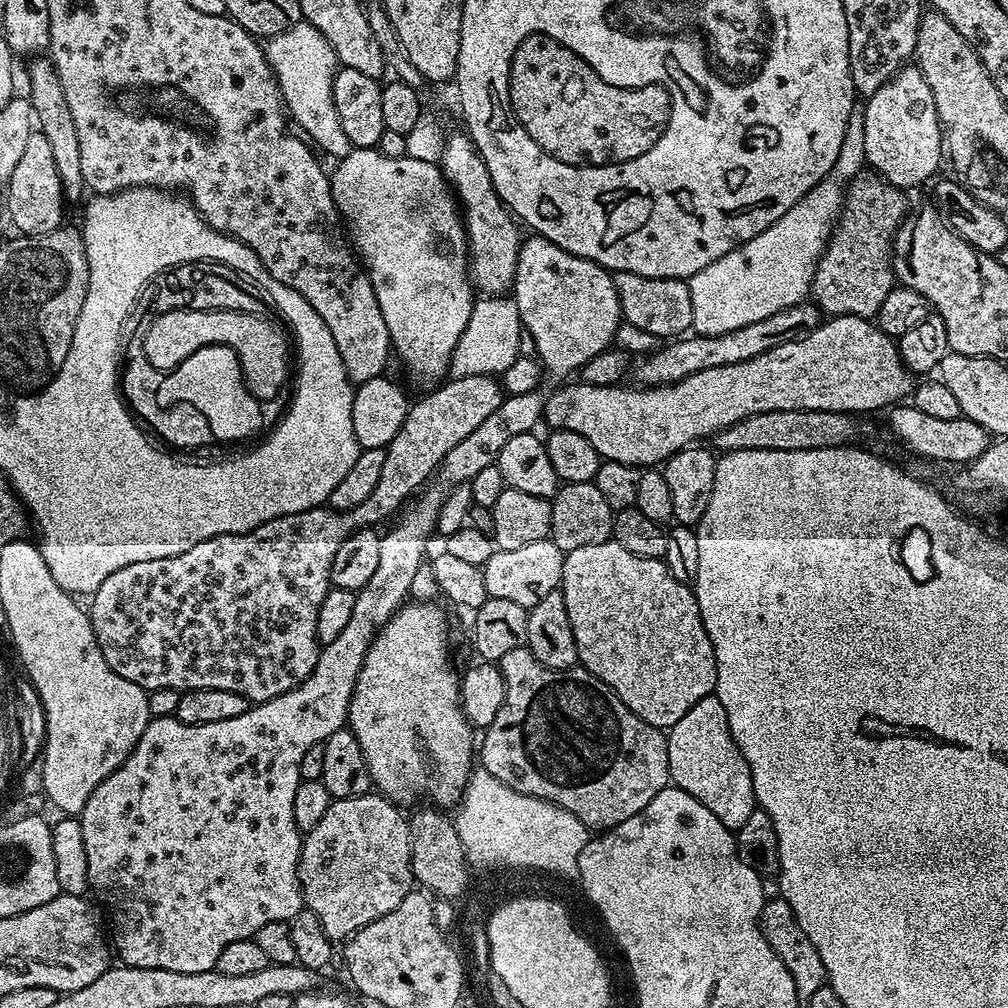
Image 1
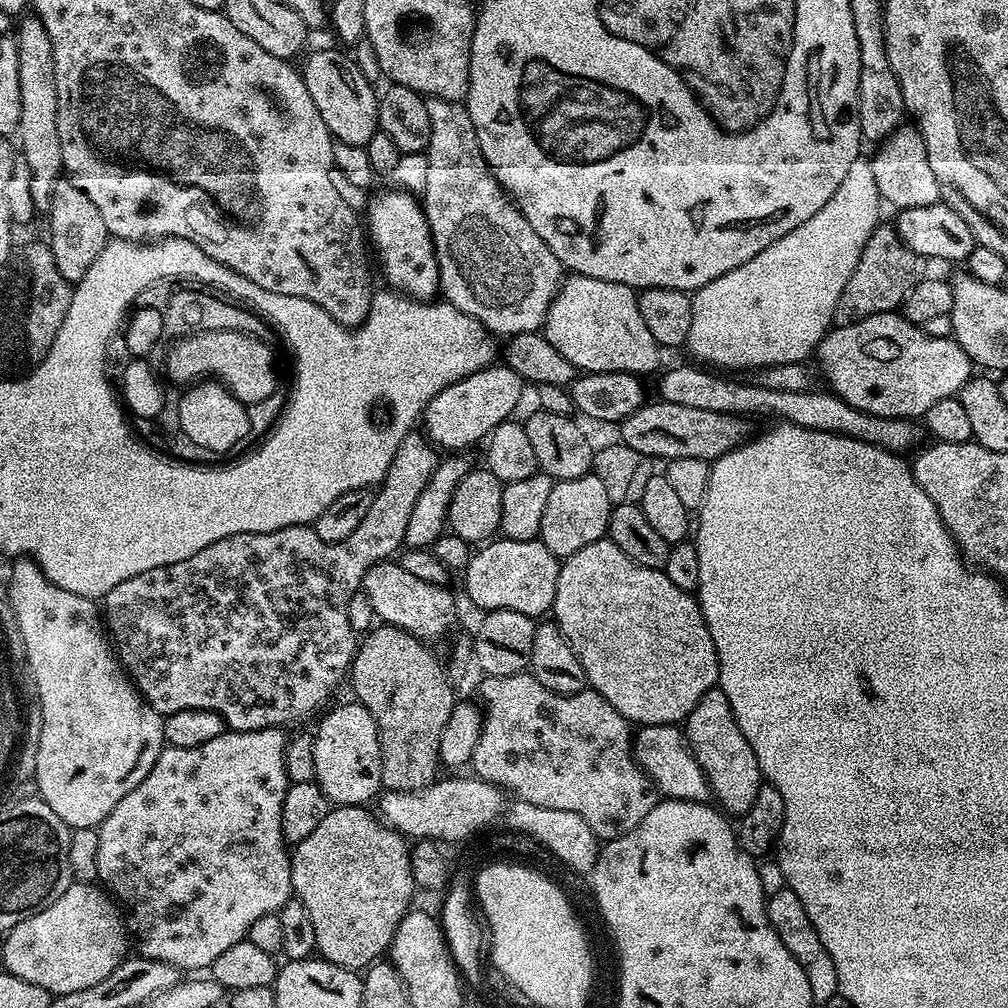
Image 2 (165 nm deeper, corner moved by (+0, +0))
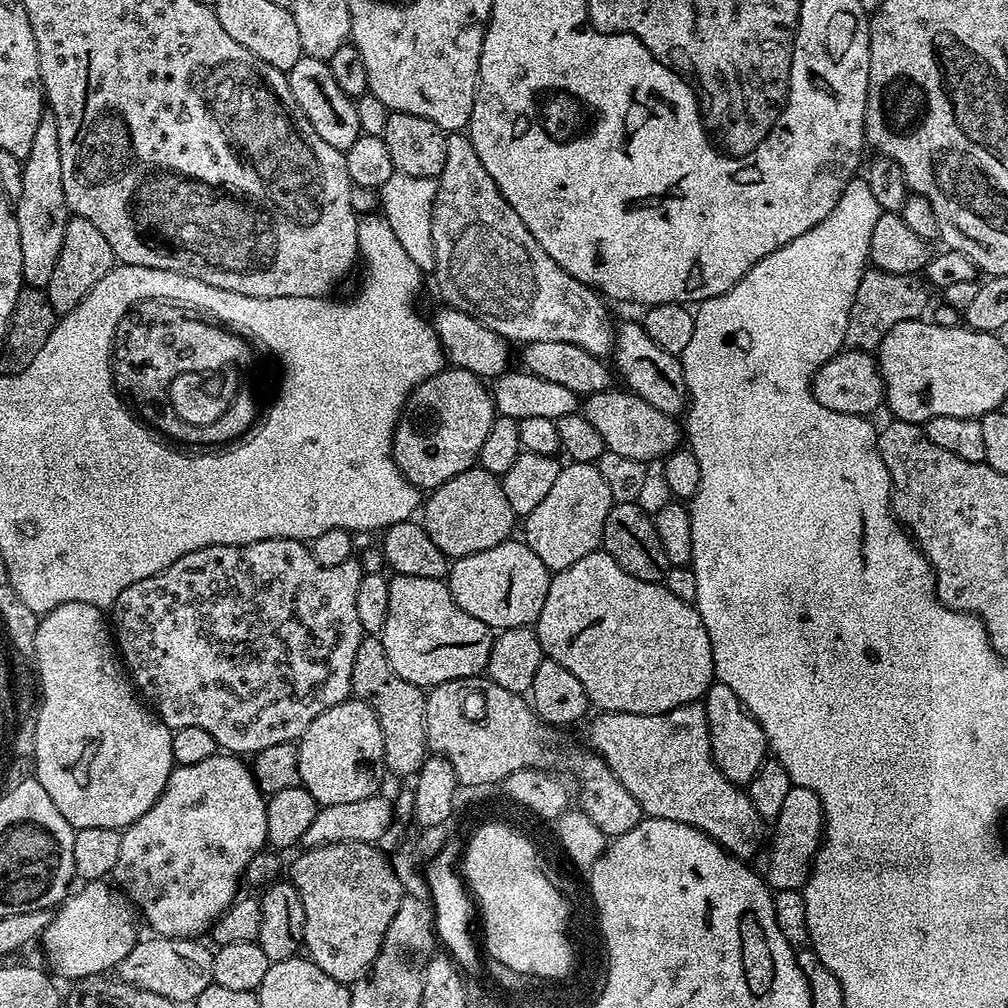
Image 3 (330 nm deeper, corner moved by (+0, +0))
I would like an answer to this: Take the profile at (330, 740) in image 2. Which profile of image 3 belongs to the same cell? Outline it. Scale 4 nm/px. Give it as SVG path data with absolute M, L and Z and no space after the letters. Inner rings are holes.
M349 698L318 714L300 737L296 753L301 785L321 806L359 802L381 791L380 779L386 776L384 735L376 712L366 702Z

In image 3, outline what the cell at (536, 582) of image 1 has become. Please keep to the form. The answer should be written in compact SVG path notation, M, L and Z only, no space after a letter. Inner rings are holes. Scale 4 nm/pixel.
M516 538L503 540L498 546L490 546L490 550L453 559L446 577L454 602L458 602L466 614L478 618L478 622L486 622L486 626L493 630L535 625L538 614L542 614L542 602L546 602L546 590L551 581L552 576L542 558L538 558L528 544Z

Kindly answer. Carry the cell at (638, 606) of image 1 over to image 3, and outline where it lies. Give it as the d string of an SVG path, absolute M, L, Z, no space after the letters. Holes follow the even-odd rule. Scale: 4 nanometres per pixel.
M597 550L586 554L574 566L566 566L566 570L555 573L552 576L550 586L546 590L546 602L542 602L542 614L538 614L534 629L538 642L541 643L543 655L549 660L558 662L558 666L566 666L578 682L582 682L582 690L586 690L589 705L605 712L625 712L626 714L662 714L674 710L678 706L695 704L703 701L704 695L708 693L708 687L714 682L716 676L716 658L714 655L714 646L710 642L708 628L702 622L699 607L693 606L689 601L682 598L674 598L670 590L665 588L663 583L655 584L654 582L642 582L634 578L634 574L626 574L614 558L603 550Z

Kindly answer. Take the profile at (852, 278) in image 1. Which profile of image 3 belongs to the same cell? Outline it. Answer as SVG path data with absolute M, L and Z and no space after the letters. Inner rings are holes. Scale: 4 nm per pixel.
M869 267L861 275L858 290L852 294L852 304L846 310L845 345L857 352L879 349L882 338L886 338L886 334L890 334L890 330L898 326L898 322L918 320L925 315L929 307L927 291L929 292L929 289L919 275L890 274L883 272L881 268Z

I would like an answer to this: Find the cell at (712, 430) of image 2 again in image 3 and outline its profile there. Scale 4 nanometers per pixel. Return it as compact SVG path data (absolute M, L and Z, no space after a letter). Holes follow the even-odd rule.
M631 390L616 391L594 393L582 404L582 415L588 419L590 426L594 426L594 430L598 430L598 434L602 434L605 449L625 458L651 462L659 461L681 447L680 428L669 413L650 406L650 402L635 396Z

